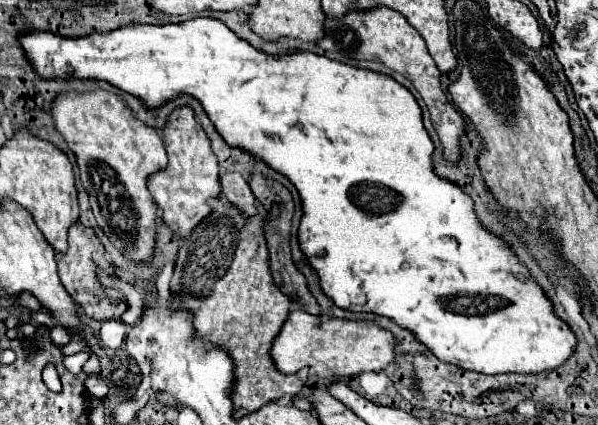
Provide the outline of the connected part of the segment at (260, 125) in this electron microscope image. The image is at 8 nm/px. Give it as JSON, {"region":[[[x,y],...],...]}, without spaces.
{"region":[[[192,18],[182,24],[164,24],[164,26],[124,26],[108,34],[92,34],[92,36],[82,36],[82,38],[62,38],[52,32],[30,32],[30,34],[24,34],[20,42],[22,42],[22,48],[28,60],[34,64],[34,70],[44,78],[74,76],[74,78],[106,80],[114,84],[116,88],[138,96],[150,108],[156,108],[158,104],[170,98],[176,98],[180,92],[192,94],[194,98],[198,98],[206,114],[214,122],[216,130],[230,146],[240,146],[258,158],[264,156],[264,160],[274,170],[284,174],[298,188],[298,194],[302,200],[302,212],[304,212],[302,224],[298,230],[300,246],[308,262],[312,264],[312,268],[318,272],[324,294],[332,298],[336,306],[352,310],[352,312],[374,312],[378,316],[388,316],[398,326],[414,332],[414,336],[422,344],[426,344],[440,360],[456,364],[464,370],[474,370],[482,374],[550,372],[552,368],[560,368],[560,364],[564,364],[564,360],[568,360],[568,356],[572,356],[572,352],[576,350],[576,342],[578,342],[576,334],[570,330],[570,326],[564,320],[560,320],[554,314],[554,306],[550,298],[544,294],[540,284],[530,276],[530,270],[518,260],[512,246],[506,244],[502,236],[490,232],[480,222],[474,210],[474,200],[458,184],[454,184],[448,178],[440,178],[434,172],[434,164],[432,164],[434,144],[422,124],[422,110],[416,98],[402,84],[398,84],[392,76],[372,72],[366,68],[354,68],[354,66],[330,60],[326,56],[318,56],[318,54],[302,52],[302,50],[272,56],[272,54],[266,54],[250,46],[246,40],[238,38],[224,22],[214,20],[214,18]]]}

